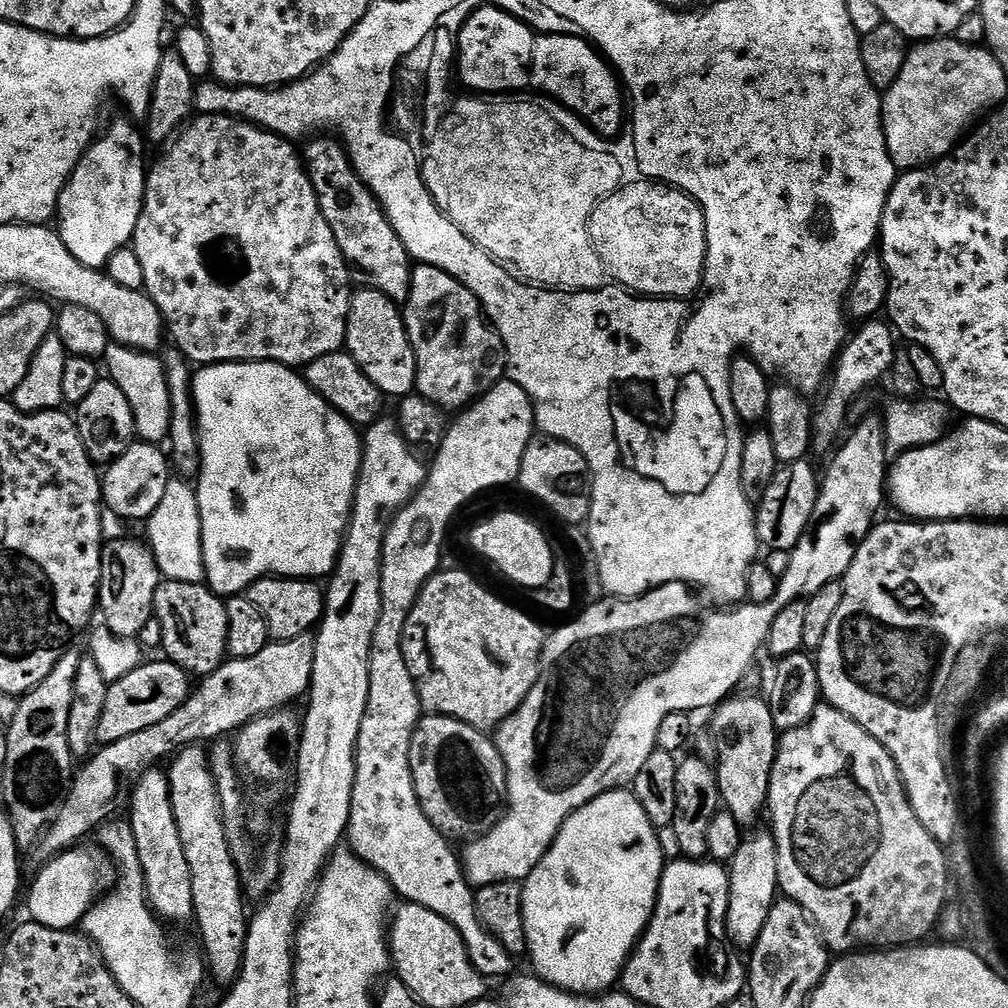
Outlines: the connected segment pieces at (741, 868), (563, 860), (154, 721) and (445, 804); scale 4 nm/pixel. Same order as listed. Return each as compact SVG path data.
M749 831L741 839L730 862L728 874L728 934L732 937L732 943L740 950L750 950L758 942L758 934L762 934L762 926L766 926L766 918L770 918L770 910L776 905L780 887L776 840L771 831L756 831Z
M617 790L615 792L604 792L598 798L594 798L586 806L582 806L569 816L568 821L561 826L557 832L554 842L549 846L548 853L534 866L534 870L523 881L522 887L522 914L526 922L526 938L528 939L528 956L534 967L535 975L539 976L555 988L561 988L563 992L579 992L581 994L603 994L613 987L612 984L621 979L624 965L627 964L632 951L639 944L641 936L648 928L652 920L652 911L656 908L656 895L660 889L660 875L664 872L666 857L660 849L658 830L650 822L646 810L642 810L642 802L630 790Z
M167 658L141 662L130 674L111 681L106 694L106 706L102 706L102 718L98 722L96 739L101 745L118 742L118 738L130 738L138 730L158 726L158 722L170 718L182 702L192 695L194 687L189 673Z
M421 715L410 742L410 770L426 818L445 836L467 841L484 836L500 821L496 807L508 795L506 770L489 733L449 716Z

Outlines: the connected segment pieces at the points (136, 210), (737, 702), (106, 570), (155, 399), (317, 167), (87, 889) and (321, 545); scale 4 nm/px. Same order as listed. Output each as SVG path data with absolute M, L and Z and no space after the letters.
M128 118L116 120L108 129L103 129L102 135L93 140L89 148L84 151L84 156L76 163L76 169L66 182L60 195L60 204L56 207L56 216L60 225L58 231L66 250L91 268L107 269L110 258L118 250L129 247L132 235L136 233L138 218L142 214L144 205L144 181L146 179L146 163L144 164L144 148L146 140L135 128L133 121Z
M733 694L717 704L712 716L712 744L716 747L716 781L723 807L734 814L734 822L748 830L768 807L770 778L774 770L774 758L778 733L774 714L767 699L761 696Z
M112 540L100 549L100 598L99 615L104 615L103 627L121 638L139 637L142 626L154 619L152 603L162 575L156 564L155 555L147 543L136 540Z
M112 342L102 360L106 365L107 379L115 382L118 390L126 394L126 402L130 402L137 437L146 444L163 445L170 430L170 394L166 386L163 359L151 352L136 352L133 348L124 348Z
M324 138L309 139L304 152L302 148L304 171L314 186L318 206L326 222L330 222L330 230L334 230L334 238L342 250L344 261L349 269L355 270L355 279L357 276L363 287L378 290L397 306L403 305L410 294L414 261L402 238L398 238L394 226L390 226L378 198L362 182L343 143L336 138L320 139Z
M77 846L65 849L45 864L28 892L29 917L33 923L49 926L50 929L73 929L83 921L99 895L97 892L102 874L100 862L84 846Z
M269 360L225 362L201 367L192 378L192 402L196 406L196 427L200 429L200 474L194 487L201 510L201 540L207 587L217 596L227 598L247 593L255 580L263 580L265 576L327 577L336 567L340 548L344 544L344 533L348 531L348 518L352 514L352 500L356 497L356 483L360 477L362 436L357 425L332 409L306 383L303 375L295 367L275 364Z

